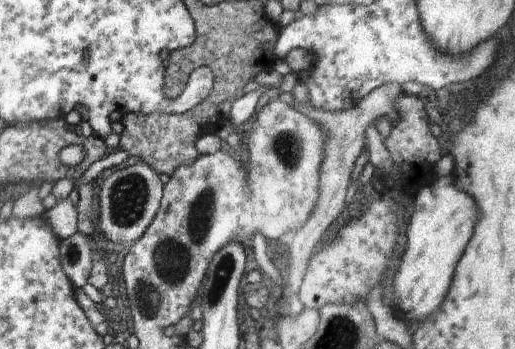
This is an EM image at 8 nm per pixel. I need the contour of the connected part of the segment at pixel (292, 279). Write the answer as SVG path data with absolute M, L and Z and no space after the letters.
M394 82L382 84L361 98L352 108L346 110L338 110L338 112L328 112L328 110L318 110L310 106L310 100L297 101L294 100L294 108L302 114L306 114L308 118L312 118L314 122L318 122L325 132L324 145L324 162L320 166L319 176L319 197L310 218L304 223L304 226L292 236L290 242L286 245L286 258L288 264L282 270L282 294L276 301L275 312L273 314L274 326L278 322L278 318L286 318L289 314L290 294L298 293L304 278L306 269L310 262L311 254L320 247L321 239L325 236L326 230L330 228L330 224L344 212L346 205L346 190L351 183L350 174L358 156L364 150L366 141L364 140L364 132L366 128L374 120L378 120L380 116L388 116L389 118L396 115L396 98L402 94L401 84Z

